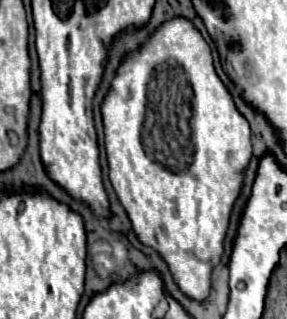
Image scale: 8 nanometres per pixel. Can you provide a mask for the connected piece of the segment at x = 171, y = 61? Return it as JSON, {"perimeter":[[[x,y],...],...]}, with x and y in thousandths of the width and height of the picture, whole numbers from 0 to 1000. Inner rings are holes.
{"perimeter":[[[613,53],[606,66],[557,78],[544,103],[523,116],[523,129],[411,210],[411,229],[390,254],[390,279],[355,329],[355,367],[383,567],[425,649],[446,668],[446,687],[481,755],[509,774],[530,774],[578,818],[606,887],[648,931],[711,950],[739,906],[739,843],[767,824],[767,806],[780,793],[780,743],[801,705],[808,649],[850,586],[850,542],[871,517],[878,455],[871,398],[857,373],[822,348],[801,292],[746,229],[725,135],[704,122],[704,110],[676,91],[676,78],[655,60]],[[648,254],[676,285],[676,310],[662,310],[669,292]],[[641,317],[669,317],[669,373],[662,342]],[[495,461],[509,467],[516,492],[571,530],[551,530],[551,517],[537,517],[509,492]]]}

